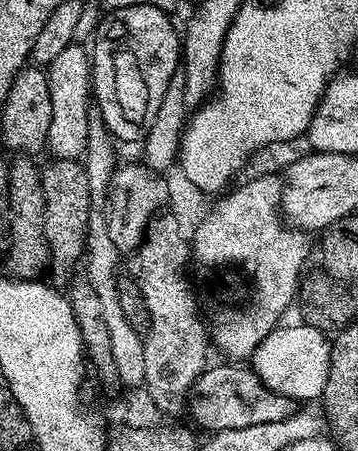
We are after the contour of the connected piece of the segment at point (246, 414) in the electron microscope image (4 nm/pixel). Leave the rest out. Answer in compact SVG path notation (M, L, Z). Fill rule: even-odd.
M238 363L222 364L226 365L207 367L188 398L188 414L199 430L206 429L205 432L211 434L236 427L256 427L256 423L280 423L280 419L288 419L288 415L295 413L296 402L291 397L270 392L251 368Z

